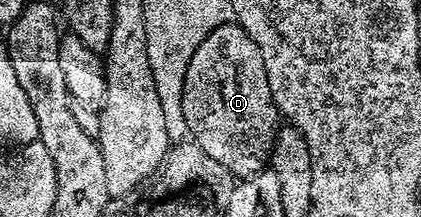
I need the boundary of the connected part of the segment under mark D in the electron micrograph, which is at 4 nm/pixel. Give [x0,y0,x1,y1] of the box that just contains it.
[182,22,280,177]

